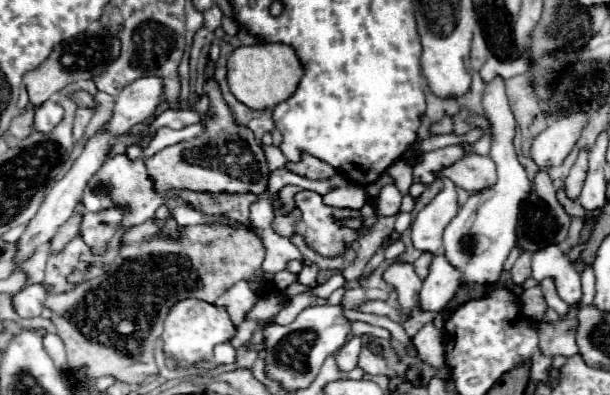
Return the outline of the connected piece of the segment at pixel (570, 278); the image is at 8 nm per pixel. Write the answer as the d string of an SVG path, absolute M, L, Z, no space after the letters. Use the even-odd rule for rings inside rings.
M547 246L533 254L535 264L535 280L543 280L551 276L555 280L559 296L567 304L579 304L583 298L581 292L581 274L573 268L571 262L565 262L565 254L561 254L561 246Z

